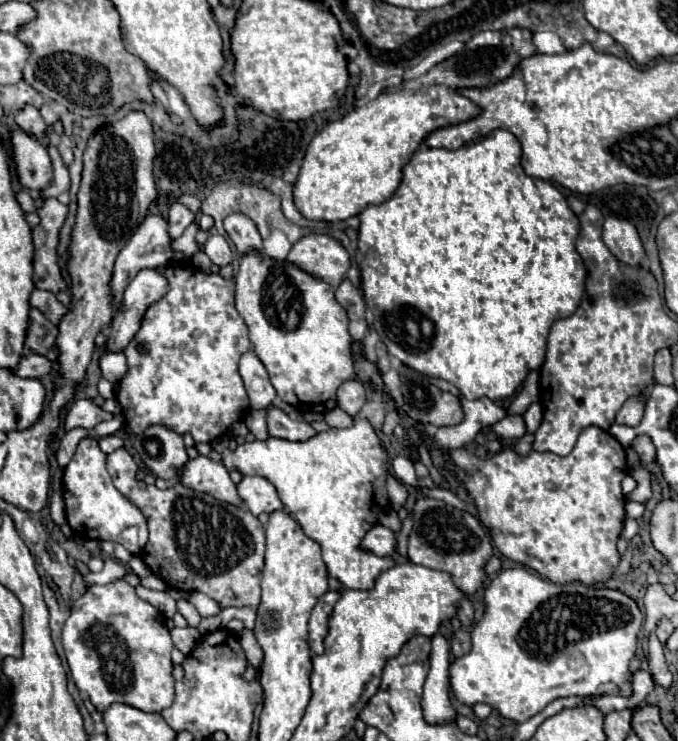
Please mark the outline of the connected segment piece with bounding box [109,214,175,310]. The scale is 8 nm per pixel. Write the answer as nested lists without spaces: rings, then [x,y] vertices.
[[[147,216],[143,220],[143,224],[137,228],[137,232],[131,236],[131,240],[127,242],[127,246],[119,252],[117,260],[115,260],[115,270],[113,270],[113,278],[111,278],[111,292],[113,292],[113,308],[117,310],[119,308],[119,302],[121,302],[121,296],[123,296],[123,290],[125,286],[131,282],[131,278],[143,270],[143,268],[155,268],[155,266],[165,266],[173,260],[175,252],[171,248],[173,240],[171,236],[167,234],[167,218],[163,216]]]

